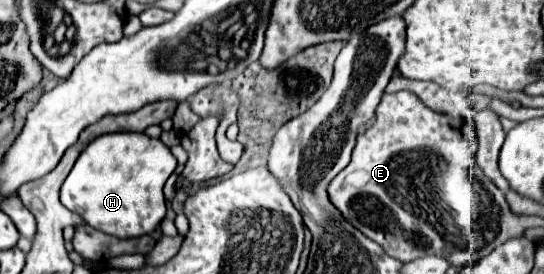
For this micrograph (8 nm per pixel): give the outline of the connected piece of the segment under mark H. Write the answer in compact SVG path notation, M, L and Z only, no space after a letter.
M108 133L94 139L78 157L76 165L72 167L70 175L66 177L62 185L60 199L64 205L68 205L70 211L80 213L80 217L94 229L100 229L108 235L128 239L128 237L140 237L152 233L160 221L166 215L166 201L162 187L166 179L176 169L176 157L170 153L170 149L160 141L152 139L146 133Z

